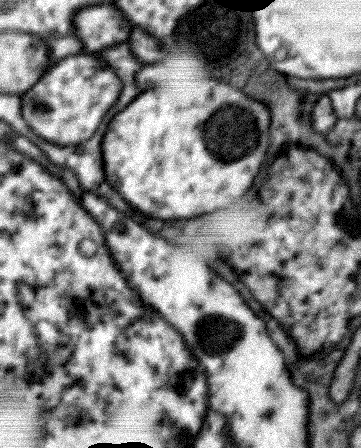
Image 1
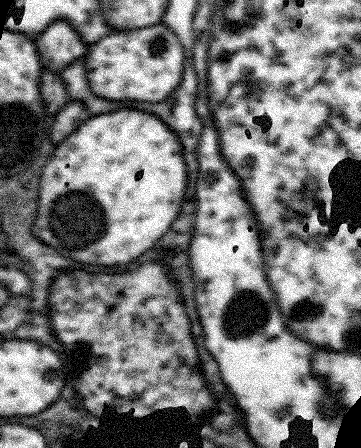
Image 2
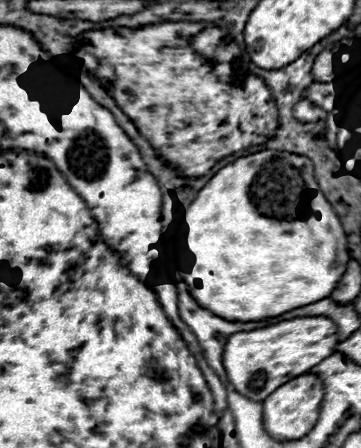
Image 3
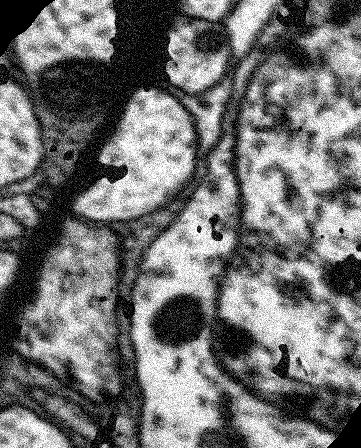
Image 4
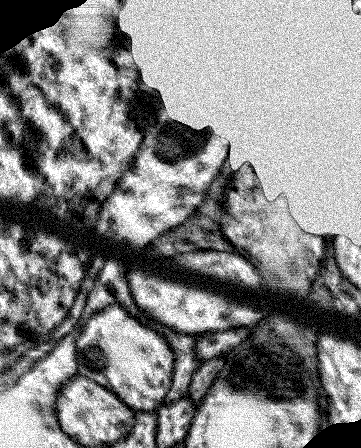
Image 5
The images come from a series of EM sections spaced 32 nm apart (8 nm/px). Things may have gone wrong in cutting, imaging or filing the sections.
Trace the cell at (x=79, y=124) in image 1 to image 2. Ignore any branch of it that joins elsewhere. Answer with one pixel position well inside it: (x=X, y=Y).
(x=146, y=65)

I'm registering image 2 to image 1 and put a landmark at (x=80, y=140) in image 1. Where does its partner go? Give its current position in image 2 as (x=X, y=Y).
(x=164, y=95)

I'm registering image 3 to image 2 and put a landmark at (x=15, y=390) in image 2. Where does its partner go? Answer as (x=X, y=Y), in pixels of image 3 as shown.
(x=280, y=17)

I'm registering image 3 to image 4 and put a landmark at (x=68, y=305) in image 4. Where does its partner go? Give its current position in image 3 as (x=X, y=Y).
(x=167, y=83)

